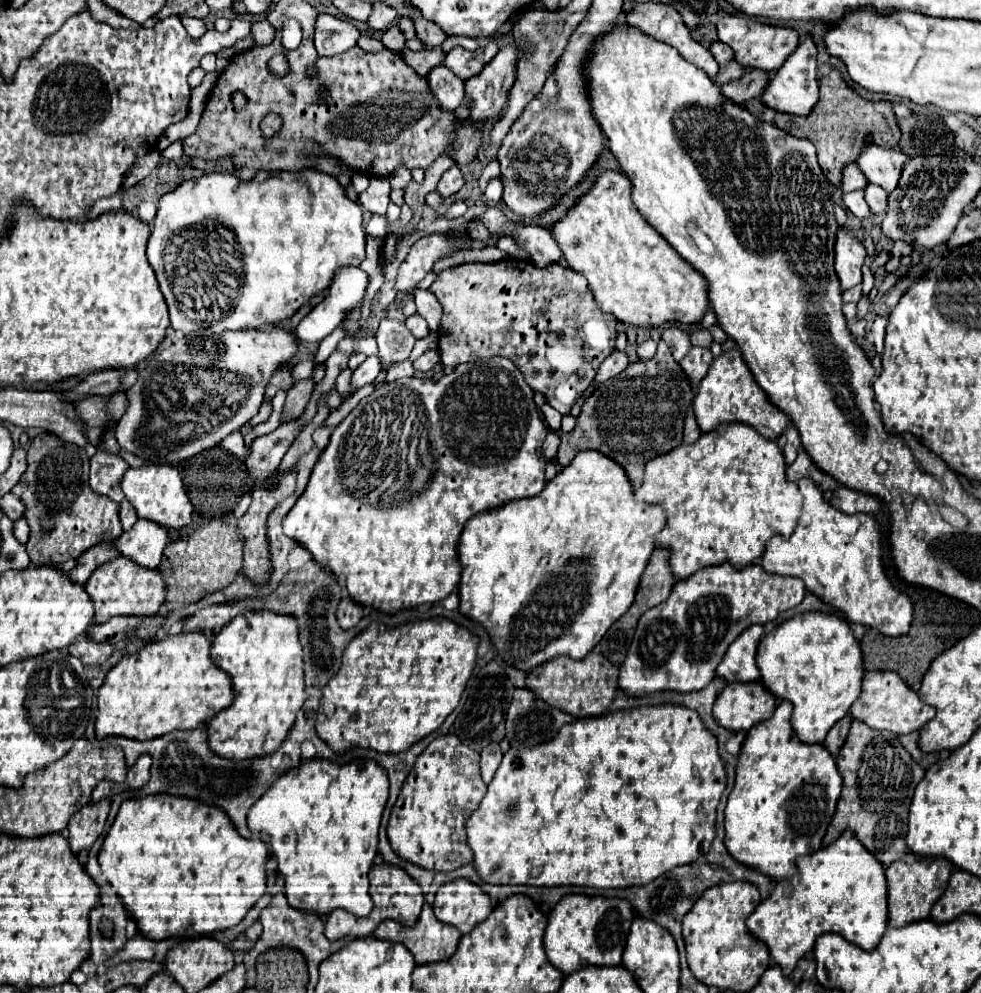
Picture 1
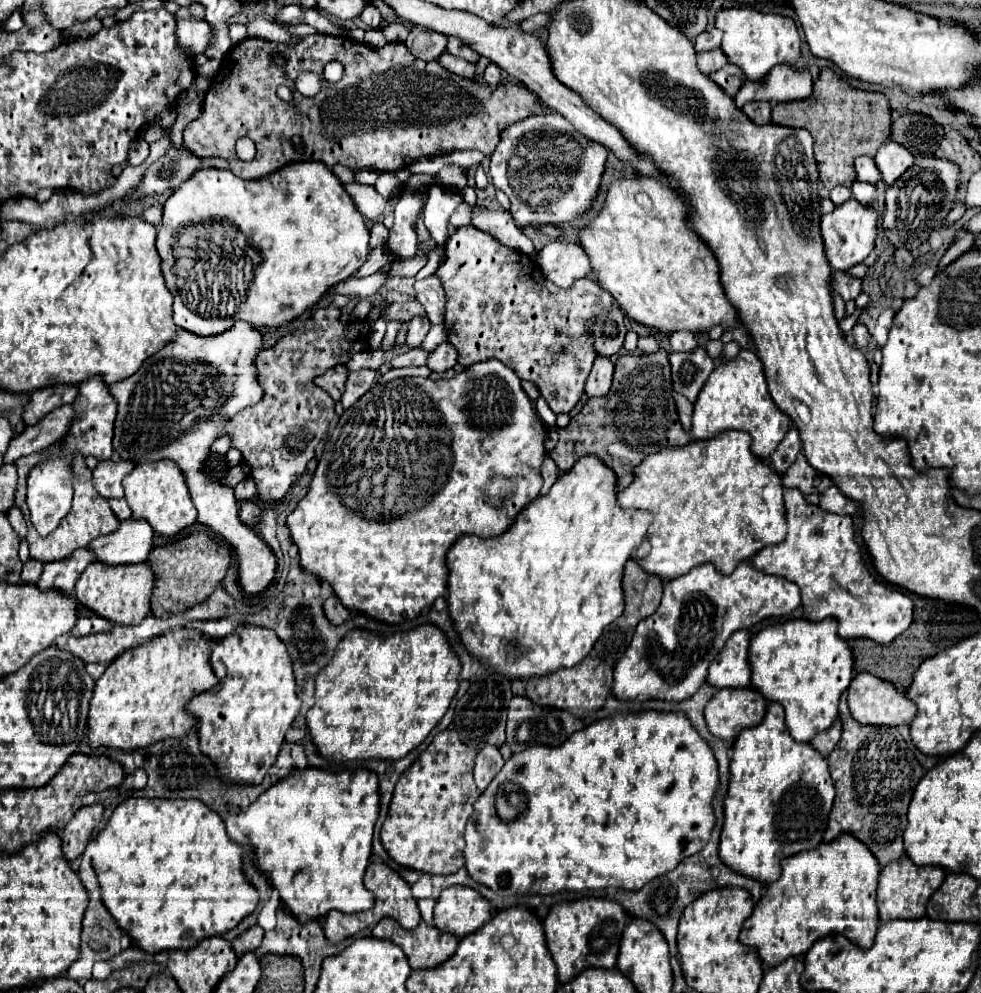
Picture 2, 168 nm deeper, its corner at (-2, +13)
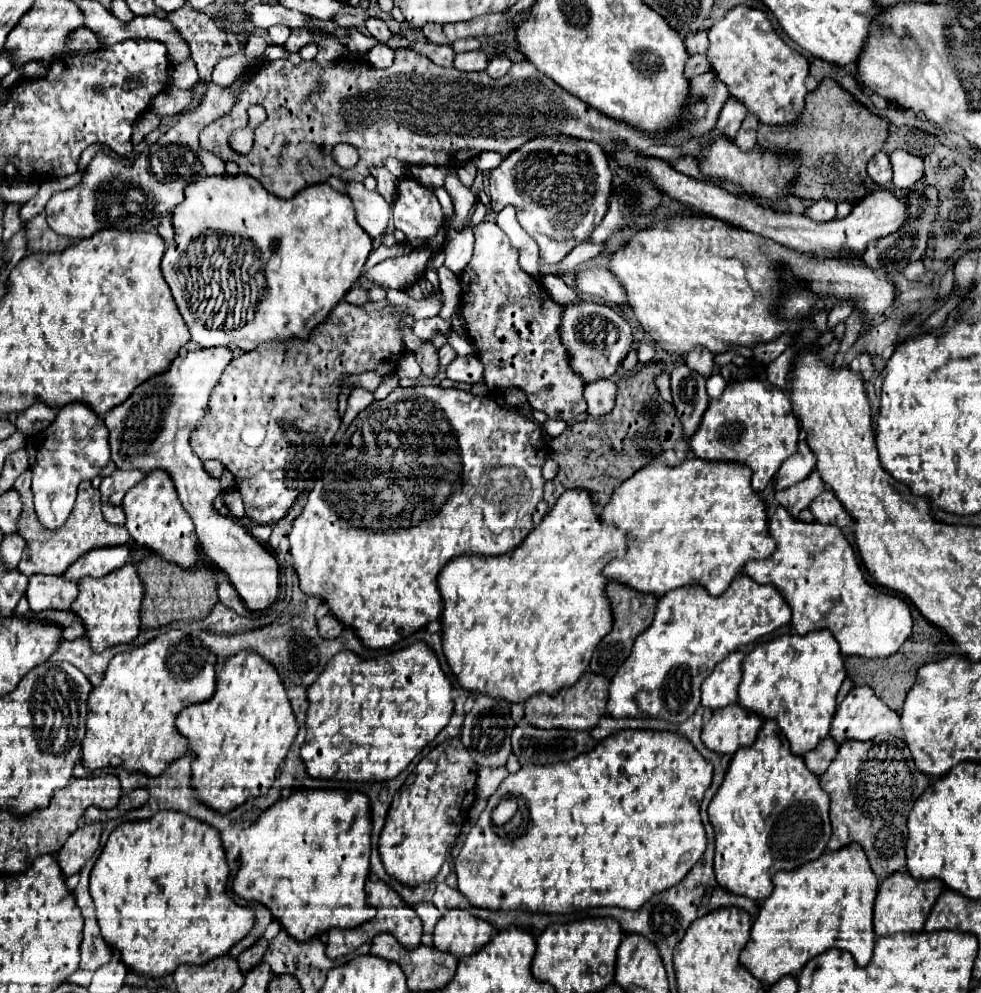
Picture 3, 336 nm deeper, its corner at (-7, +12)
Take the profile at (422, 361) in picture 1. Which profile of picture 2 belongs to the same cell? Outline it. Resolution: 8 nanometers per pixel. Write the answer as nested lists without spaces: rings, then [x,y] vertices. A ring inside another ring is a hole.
[[[441,342],[433,352],[429,352],[427,358],[427,366],[437,372],[453,368],[455,362],[457,362],[457,350],[449,342]]]

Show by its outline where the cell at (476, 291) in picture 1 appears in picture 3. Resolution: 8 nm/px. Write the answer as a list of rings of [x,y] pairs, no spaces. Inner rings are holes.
[[[484,221],[472,231],[476,239],[474,255],[460,277],[460,311],[468,323],[468,337],[478,347],[478,357],[484,363],[484,381],[488,389],[522,389],[532,409],[552,419],[570,421],[582,415],[586,411],[582,395],[584,381],[568,365],[568,353],[558,335],[564,309],[520,267],[518,251],[496,223]]]

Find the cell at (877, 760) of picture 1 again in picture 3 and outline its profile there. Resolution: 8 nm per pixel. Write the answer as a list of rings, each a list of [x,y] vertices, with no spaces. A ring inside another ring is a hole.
[[[882,735],[872,741],[846,741],[840,745],[836,759],[830,763],[824,775],[820,775],[820,787],[830,795],[830,821],[832,821],[832,837],[828,841],[828,849],[836,851],[844,845],[860,843],[866,851],[870,867],[878,879],[886,879],[892,873],[906,871],[906,839],[908,827],[906,819],[916,803],[916,799],[924,793],[930,779],[924,777],[910,757],[908,747],[902,739],[892,735]]]

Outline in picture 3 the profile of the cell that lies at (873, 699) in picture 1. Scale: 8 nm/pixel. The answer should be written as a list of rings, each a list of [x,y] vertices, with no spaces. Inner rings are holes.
[[[854,687],[836,709],[830,727],[830,737],[836,741],[836,745],[842,745],[844,741],[872,741],[876,735],[884,735],[884,733],[890,735],[900,733],[900,715],[888,709],[882,703],[882,699],[874,695],[870,687]]]

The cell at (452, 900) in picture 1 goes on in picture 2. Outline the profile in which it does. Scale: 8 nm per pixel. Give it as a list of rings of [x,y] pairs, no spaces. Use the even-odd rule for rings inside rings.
[[[449,886],[441,892],[435,904],[433,924],[455,936],[467,936],[481,928],[491,918],[489,900],[469,886]]]

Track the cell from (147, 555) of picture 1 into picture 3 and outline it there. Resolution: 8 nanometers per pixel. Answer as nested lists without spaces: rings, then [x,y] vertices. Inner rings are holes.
[[[120,545],[120,547],[102,547],[86,553],[76,561],[70,569],[66,569],[64,579],[68,581],[80,581],[82,577],[104,577],[110,571],[122,567],[128,563],[130,557],[130,547]]]

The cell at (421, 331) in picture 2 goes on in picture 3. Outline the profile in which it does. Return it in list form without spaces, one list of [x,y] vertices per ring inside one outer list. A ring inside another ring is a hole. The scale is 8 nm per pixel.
[[[428,343],[426,347],[422,347],[416,353],[416,361],[420,363],[424,377],[434,379],[440,373],[440,367],[438,367],[438,351],[436,351],[436,347],[432,343]]]

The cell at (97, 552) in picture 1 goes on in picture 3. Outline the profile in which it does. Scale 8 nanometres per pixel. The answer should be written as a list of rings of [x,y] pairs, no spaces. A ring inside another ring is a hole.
[[[32,575],[26,589],[26,599],[34,613],[42,613],[48,609],[70,609],[72,601],[76,599],[78,585],[74,581],[66,581],[62,575]]]

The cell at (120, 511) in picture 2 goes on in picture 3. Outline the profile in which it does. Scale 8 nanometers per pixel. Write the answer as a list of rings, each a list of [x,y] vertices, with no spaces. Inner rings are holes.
[[[102,505],[102,513],[104,513],[104,519],[112,525],[124,525],[124,511],[122,507],[118,505]]]

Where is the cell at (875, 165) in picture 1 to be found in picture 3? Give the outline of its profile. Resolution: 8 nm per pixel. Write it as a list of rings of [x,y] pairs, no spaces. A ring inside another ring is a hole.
[[[902,149],[894,151],[890,155],[890,161],[892,161],[892,169],[894,169],[892,183],[898,189],[912,187],[924,175],[924,163],[922,163],[922,159],[912,155],[912,153],[908,153],[908,151],[902,151]]]

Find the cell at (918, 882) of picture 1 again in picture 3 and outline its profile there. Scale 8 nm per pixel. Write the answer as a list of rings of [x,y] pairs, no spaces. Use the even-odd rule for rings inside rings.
[[[894,873],[888,879],[880,881],[876,903],[874,903],[874,933],[878,937],[892,933],[920,933],[924,929],[926,917],[944,891],[944,883],[930,879],[914,879],[910,873]]]

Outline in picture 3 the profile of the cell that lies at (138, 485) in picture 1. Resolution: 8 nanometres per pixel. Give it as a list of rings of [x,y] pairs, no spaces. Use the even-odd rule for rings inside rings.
[[[156,469],[148,473],[140,485],[130,489],[122,501],[122,509],[126,515],[124,527],[128,529],[132,541],[140,547],[154,551],[156,555],[164,557],[168,563],[174,563],[182,569],[194,569],[198,563],[198,537],[194,531],[194,523],[188,517],[186,509],[180,505],[176,489],[168,473]]]

